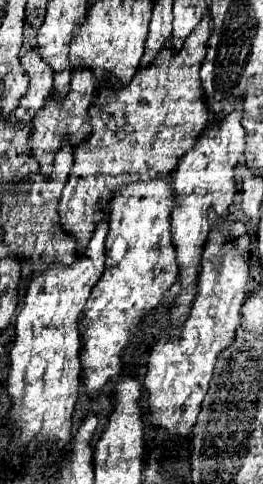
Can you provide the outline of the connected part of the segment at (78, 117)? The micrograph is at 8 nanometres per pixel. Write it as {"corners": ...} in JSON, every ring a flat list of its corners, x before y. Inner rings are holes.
{"corners":[[73,68,71,70,71,84,67,96,59,98,57,92,51,92,47,98,47,104,39,110,39,116,33,120,33,132,31,132,31,152,37,158,41,172,49,176,53,156,61,148,61,140,69,140,73,146,79,144,79,140,85,140,85,136,91,132,91,126,87,124,87,110,95,100,95,74,87,68]]}

